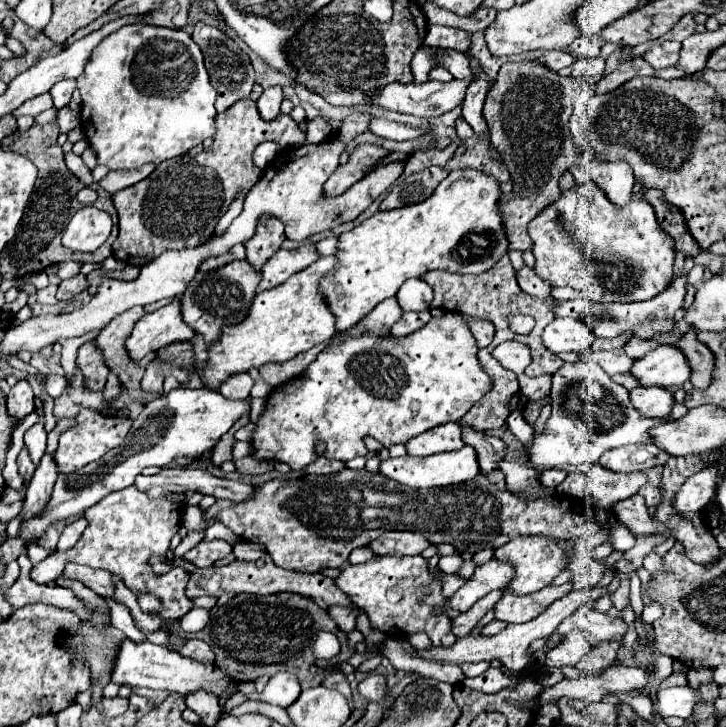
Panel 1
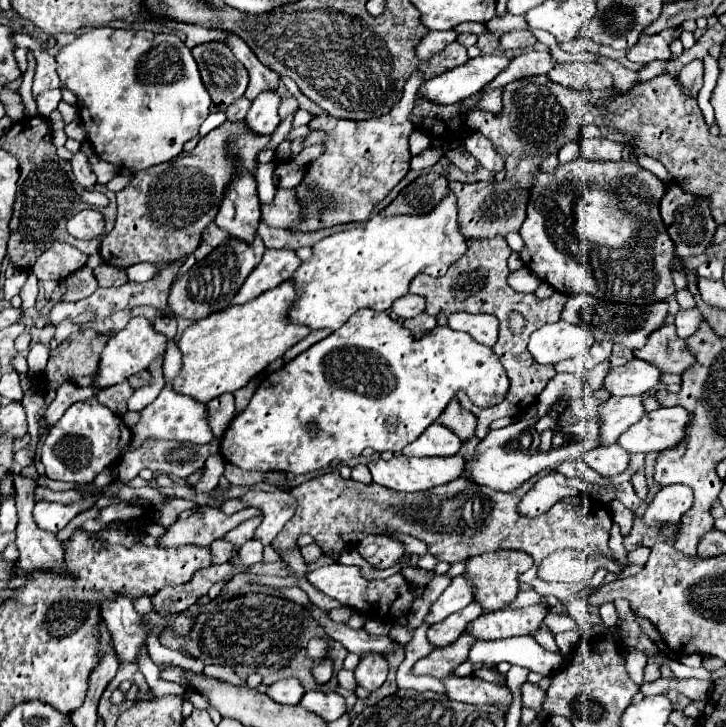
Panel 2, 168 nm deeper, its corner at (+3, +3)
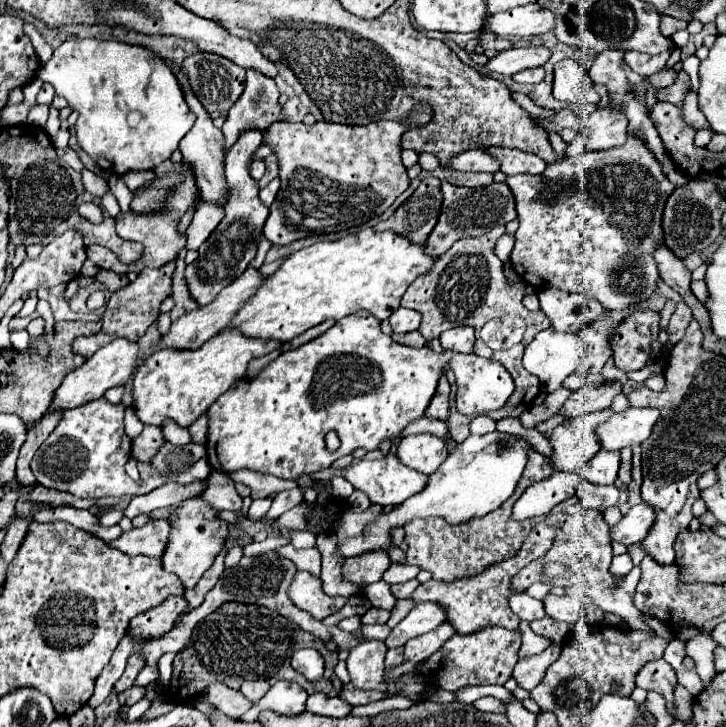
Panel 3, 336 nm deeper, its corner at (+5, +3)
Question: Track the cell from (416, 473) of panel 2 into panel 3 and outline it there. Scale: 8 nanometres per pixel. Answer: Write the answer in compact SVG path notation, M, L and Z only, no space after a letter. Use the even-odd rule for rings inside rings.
M388 454L380 460L358 460L350 464L342 472L342 476L344 480L348 480L354 486L354 490L364 492L370 498L370 504L378 504L378 506L396 506L402 500L418 494L424 488L424 484L428 482L428 476L406 468L394 454Z

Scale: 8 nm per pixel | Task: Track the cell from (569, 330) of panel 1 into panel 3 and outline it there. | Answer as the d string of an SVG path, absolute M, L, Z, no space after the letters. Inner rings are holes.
M548 328L548 330L538 332L534 336L534 340L526 346L522 364L532 376L536 376L540 380L544 392L552 394L562 386L564 378L576 370L582 356L584 356L584 342L578 334L564 334L564 332L556 332L556 330Z

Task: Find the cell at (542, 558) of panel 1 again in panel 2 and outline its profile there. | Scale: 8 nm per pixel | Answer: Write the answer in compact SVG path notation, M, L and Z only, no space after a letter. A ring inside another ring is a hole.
M512 550L512 552L486 552L484 556L476 556L476 558L468 560L464 574L472 580L472 584L476 588L476 602L480 602L484 606L484 610L494 612L516 598L518 586L520 586L518 576L522 572L526 572L528 568L532 568L532 564L534 564L534 560L526 552L516 552L516 550Z

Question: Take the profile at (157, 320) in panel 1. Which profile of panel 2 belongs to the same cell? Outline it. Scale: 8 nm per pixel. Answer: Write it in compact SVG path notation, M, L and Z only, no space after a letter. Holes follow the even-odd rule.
M136 316L132 318L126 328L122 328L120 332L116 332L104 352L102 352L102 358L100 358L100 370L94 378L94 386L98 388L106 388L106 386L112 386L112 384L120 384L124 380L128 380L132 374L138 374L140 370L146 370L156 358L164 356L166 352L166 346L168 346L168 336L160 334L152 322L148 322L144 316Z

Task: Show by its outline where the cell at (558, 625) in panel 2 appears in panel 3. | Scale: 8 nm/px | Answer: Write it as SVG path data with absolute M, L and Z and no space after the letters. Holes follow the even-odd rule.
M522 592L522 594L514 594L514 596L510 598L510 608L514 610L516 616L520 616L520 620L526 620L526 622L542 620L542 618L544 618L542 602L534 600L534 598L528 596L526 592Z

